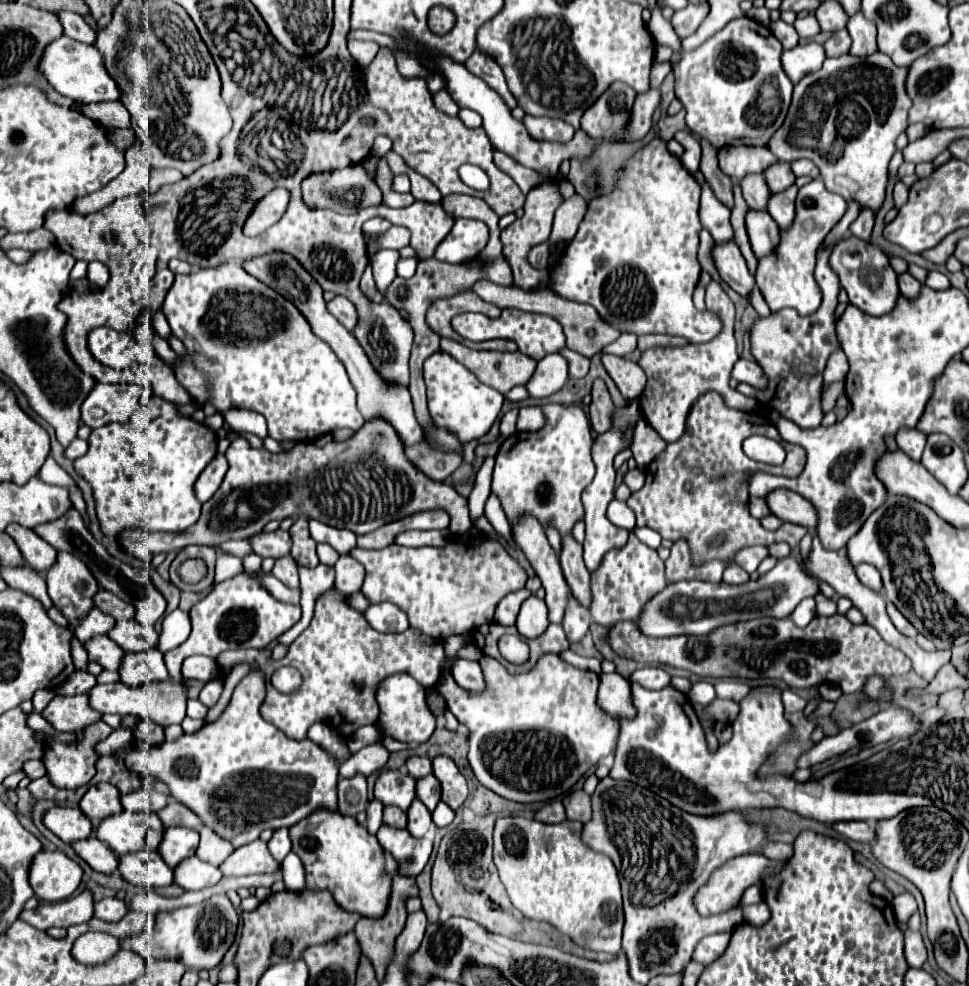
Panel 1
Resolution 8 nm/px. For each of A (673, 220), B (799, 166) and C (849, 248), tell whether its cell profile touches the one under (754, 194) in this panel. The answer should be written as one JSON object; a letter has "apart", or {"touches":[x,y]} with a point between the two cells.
{"A":"apart","B":"apart","C":"apart"}

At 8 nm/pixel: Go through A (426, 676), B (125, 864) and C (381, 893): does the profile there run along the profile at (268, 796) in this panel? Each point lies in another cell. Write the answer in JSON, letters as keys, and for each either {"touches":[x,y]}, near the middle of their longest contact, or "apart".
{"A":{"touches":[267,720]},"B":"apart","C":{"touches":[311,812]}}

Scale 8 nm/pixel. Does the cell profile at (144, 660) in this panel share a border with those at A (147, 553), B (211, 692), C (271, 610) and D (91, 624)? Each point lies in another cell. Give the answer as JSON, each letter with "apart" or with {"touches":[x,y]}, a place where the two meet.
{"A":"apart","B":"apart","C":{"touches":[166,667]},"D":"apart"}

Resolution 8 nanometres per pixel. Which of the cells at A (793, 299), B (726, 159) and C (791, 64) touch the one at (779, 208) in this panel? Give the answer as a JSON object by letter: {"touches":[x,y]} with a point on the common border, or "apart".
{"A":{"touches":[794,211]},"B":"apart","C":"apart"}

